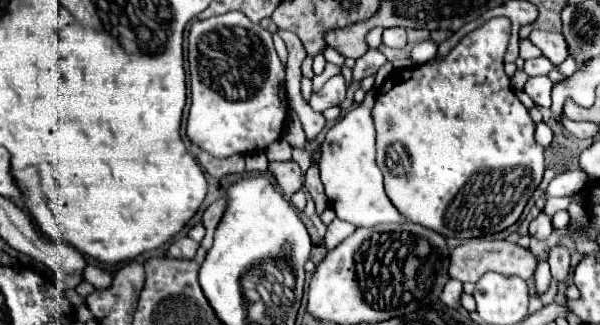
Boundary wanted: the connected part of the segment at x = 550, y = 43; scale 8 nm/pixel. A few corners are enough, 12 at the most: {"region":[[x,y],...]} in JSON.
{"region":[[532,31],[530,39],[554,65],[568,57],[562,33]]}

